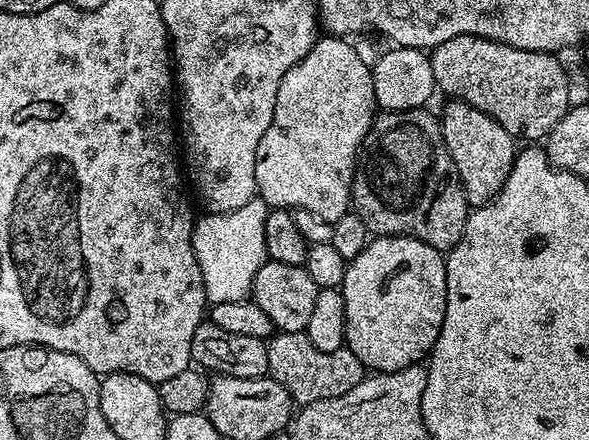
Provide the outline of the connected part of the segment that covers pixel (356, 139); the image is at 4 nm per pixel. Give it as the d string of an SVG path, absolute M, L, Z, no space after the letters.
M344 37L317 38L310 53L306 53L306 57L291 67L286 77L282 77L278 85L278 101L274 101L270 129L262 133L254 161L256 189L259 198L269 208L309 211L325 219L328 225L349 214L352 206L352 174L356 171L360 149L378 111L369 60L364 60L348 43L351 42Z

